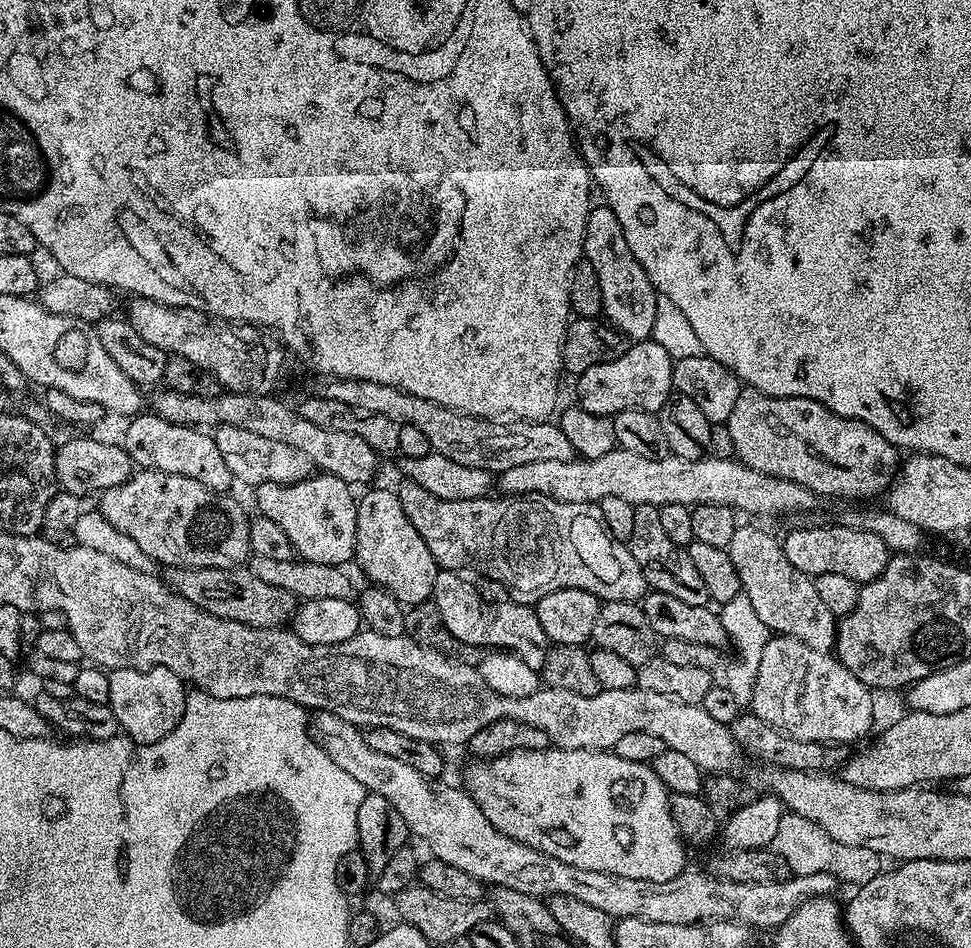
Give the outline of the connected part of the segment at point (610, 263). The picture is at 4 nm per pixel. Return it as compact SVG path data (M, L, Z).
M600 206L589 211L586 218L583 259L588 260L590 266L594 266L594 274L598 274L598 286L602 286L603 315L607 323L627 336L629 341L649 339L654 330L654 310L658 293L650 278L646 278L646 270L642 270L638 258L630 254L626 234L622 234L622 222L618 222L614 210Z

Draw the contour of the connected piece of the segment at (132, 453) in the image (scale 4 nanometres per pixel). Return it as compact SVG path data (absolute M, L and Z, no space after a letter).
M137 414L127 421L124 428L122 447L131 458L133 465L140 470L182 474L182 478L194 478L215 492L227 493L233 480L230 466L218 451L215 435L196 426L175 424L155 414Z

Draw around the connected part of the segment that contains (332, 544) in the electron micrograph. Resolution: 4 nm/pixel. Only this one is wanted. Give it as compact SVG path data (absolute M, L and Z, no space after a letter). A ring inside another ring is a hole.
M313 474L302 482L294 482L293 484L279 484L278 482L266 482L265 484L257 484L256 487L256 506L255 511L259 515L270 518L270 522L275 524L282 530L282 534L286 534L286 538L294 546L297 557L301 560L309 560L310 562L322 562L323 564L335 564L337 566L347 565L347 560L351 561L356 554L356 502L357 497L352 496L353 489L338 478L327 474Z

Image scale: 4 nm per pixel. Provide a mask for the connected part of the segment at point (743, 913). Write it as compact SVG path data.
M316 712L310 720L310 731L312 739L334 758L334 762L338 762L341 770L362 782L365 793L382 794L382 798L402 814L402 822L406 822L409 833L415 839L417 836L435 859L450 862L450 866L458 866L458 870L466 870L466 874L474 874L474 878L486 886L509 888L518 890L518 894L541 898L566 894L566 898L578 898L578 902L587 902L616 920L638 918L670 926L730 922L753 930L781 928L803 900L832 896L838 888L837 880L830 874L792 875L786 882L750 886L750 882L722 880L707 871L685 870L670 878L670 882L646 882L646 878L622 878L602 870L582 870L570 866L570 862L558 862L558 858L550 858L550 854L542 854L499 832L463 787L440 784L435 788L432 785L435 783L418 774L414 766L398 762L398 758L390 758L390 754L370 750L364 732L338 718L338 714Z

